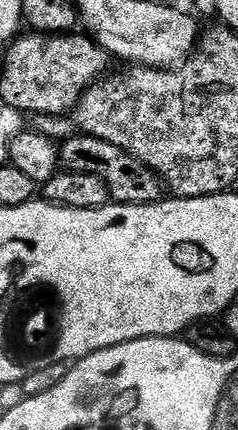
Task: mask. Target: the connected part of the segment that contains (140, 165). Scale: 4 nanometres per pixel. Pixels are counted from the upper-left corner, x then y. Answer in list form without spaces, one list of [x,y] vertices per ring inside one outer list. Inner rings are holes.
[[[78,135],[67,139],[60,146],[59,161],[68,172],[99,175],[99,179],[107,183],[110,198],[116,204],[152,205],[153,202],[162,200],[163,182],[159,174],[151,171],[147,163],[135,159],[135,155],[127,155],[123,147],[115,147],[115,143]]]

